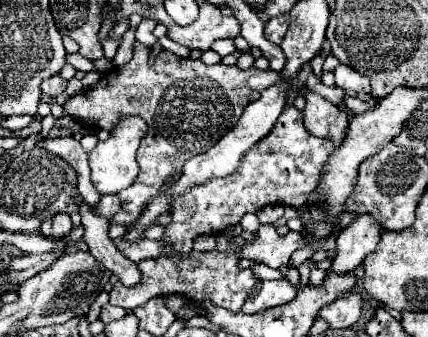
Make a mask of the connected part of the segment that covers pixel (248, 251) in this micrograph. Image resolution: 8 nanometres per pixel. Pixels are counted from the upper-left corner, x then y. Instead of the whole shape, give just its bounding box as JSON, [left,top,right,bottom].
[241,224,303,268]

